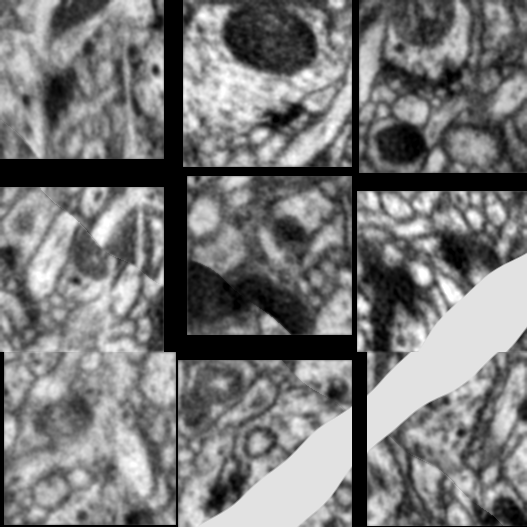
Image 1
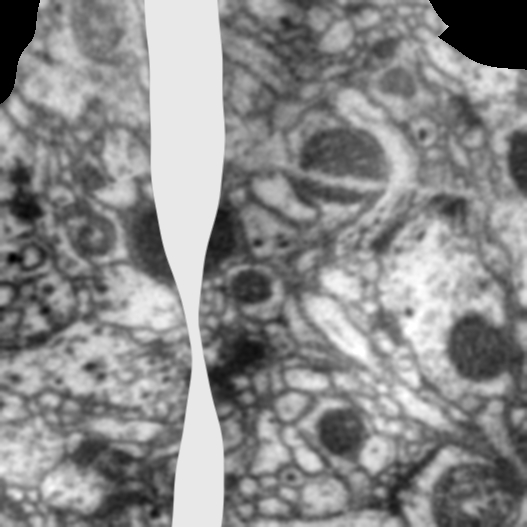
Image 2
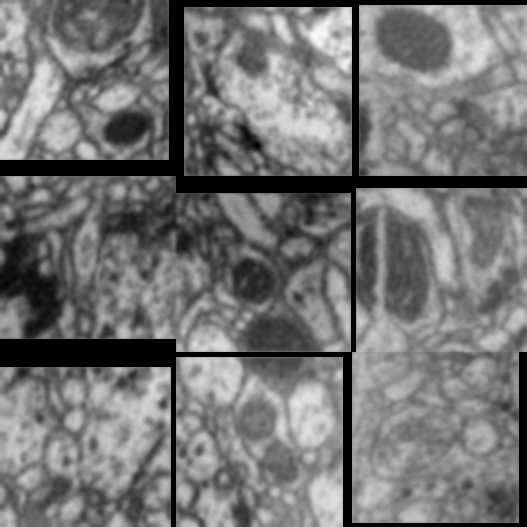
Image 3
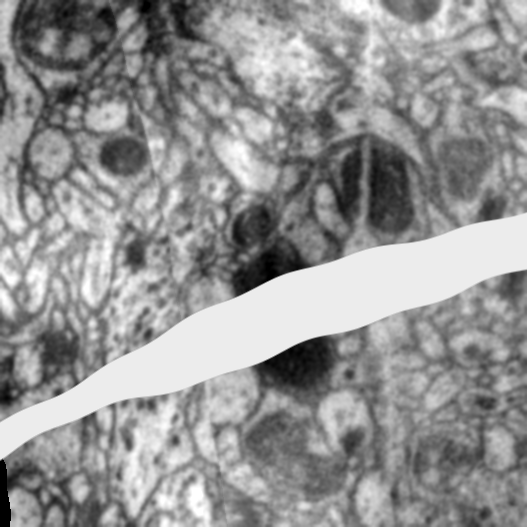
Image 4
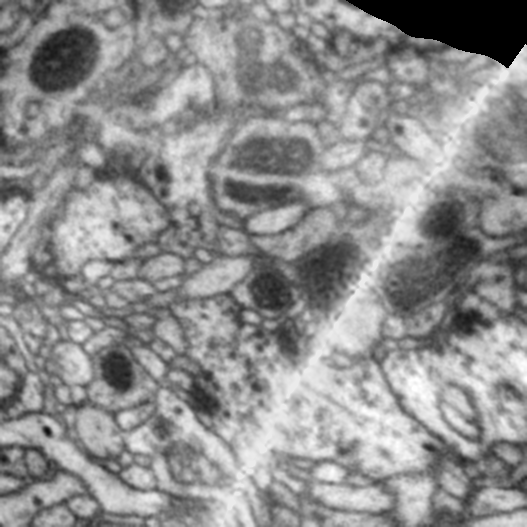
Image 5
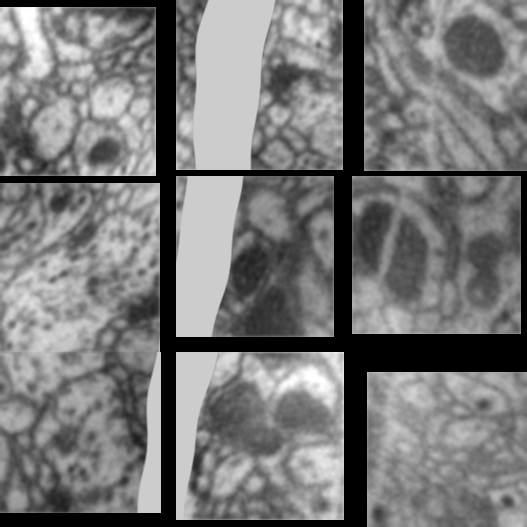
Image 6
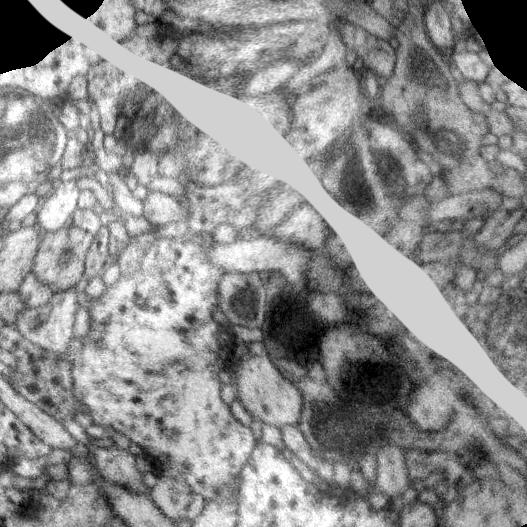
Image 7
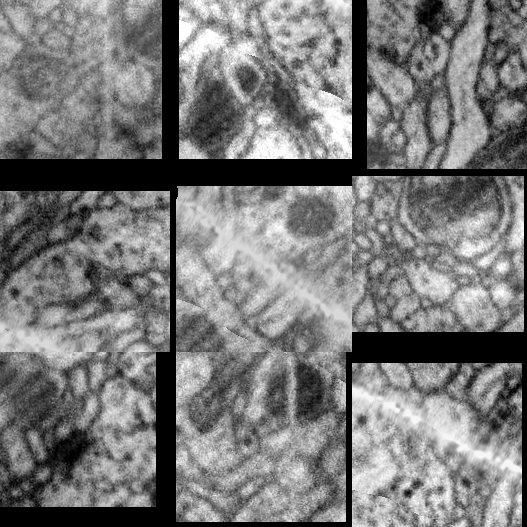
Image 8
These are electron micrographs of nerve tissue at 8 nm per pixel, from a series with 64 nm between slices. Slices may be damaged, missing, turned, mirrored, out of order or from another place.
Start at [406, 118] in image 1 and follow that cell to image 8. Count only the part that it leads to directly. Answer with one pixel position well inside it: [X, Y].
[426, 284]

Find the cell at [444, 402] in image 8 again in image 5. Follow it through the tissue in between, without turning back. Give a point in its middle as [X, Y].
[174, 419]

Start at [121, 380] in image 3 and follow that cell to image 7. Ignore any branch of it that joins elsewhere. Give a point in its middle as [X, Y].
[152, 383]

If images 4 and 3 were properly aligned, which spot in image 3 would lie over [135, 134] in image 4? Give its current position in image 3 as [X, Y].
[141, 111]

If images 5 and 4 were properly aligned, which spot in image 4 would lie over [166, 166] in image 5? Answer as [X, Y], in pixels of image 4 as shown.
[357, 103]

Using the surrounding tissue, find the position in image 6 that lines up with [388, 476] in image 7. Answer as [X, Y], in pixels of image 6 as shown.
[224, 469]

